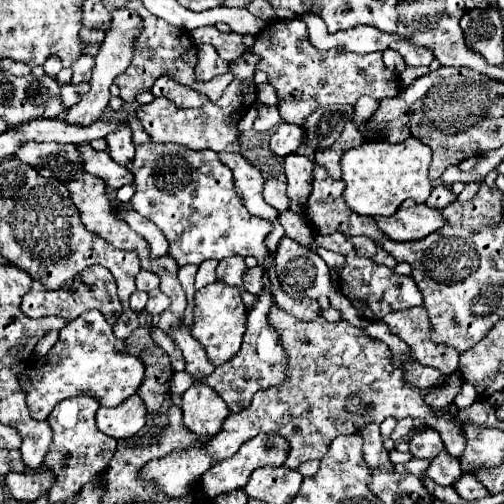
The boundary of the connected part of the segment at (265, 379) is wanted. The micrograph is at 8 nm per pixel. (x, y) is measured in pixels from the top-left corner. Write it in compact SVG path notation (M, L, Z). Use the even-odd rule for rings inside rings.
M263 267L263 271L265 271L263 273L263 291L257 295L257 303L247 313L247 331L243 335L239 353L235 357L231 357L229 361L221 363L213 371L213 375L203 381L223 397L223 401L227 403L227 407L233 413L245 409L259 389L277 387L279 383L285 383L285 363L287 363L285 347L281 347L281 339L277 339L277 331L273 331L273 325L267 319L271 305L275 305L275 299L273 299L273 293L269 291L267 269Z

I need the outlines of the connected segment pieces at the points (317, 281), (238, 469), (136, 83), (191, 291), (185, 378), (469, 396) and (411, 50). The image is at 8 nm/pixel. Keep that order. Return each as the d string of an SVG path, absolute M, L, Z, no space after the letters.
M283 237L279 247L277 247L277 253L275 253L275 273L277 273L277 279L283 287L283 291L293 297L293 299L303 299L303 297L309 297L309 299L319 299L321 295L325 295L331 305L335 309L339 309L343 313L343 317L347 321L351 321L355 327L365 327L369 321L349 303L349 299L345 299L345 295L341 295L333 285L331 285L331 275L329 275L329 269L325 265L325 261L311 249L307 247L301 247L297 241L293 241L291 237Z
M257 435L247 443L243 443L241 449L233 455L233 459L225 459L215 467L211 467L209 471L205 471L205 475L201 475L201 491L209 501L213 501L221 493L241 489L255 469L267 467L267 465L273 465L273 467L283 465L285 455L287 455L287 441L283 437L279 439L279 435Z
M153 15L149 17L149 23L151 25L145 25L141 29L141 35L137 35L137 43L133 43L133 63L129 65L129 71L125 71L125 75L119 75L115 79L115 85L119 85L119 89L121 89L121 99L131 103L131 101L135 101L135 97L137 97L139 91L151 89L151 85L155 83L155 79L159 75L169 75L177 83L187 85L193 91L207 95L209 101L215 103L223 95L225 87L233 81L233 75L231 73L223 73L223 75L217 75L215 79L211 79L209 83L197 83L195 77L193 77L195 53L197 51L195 51L195 43L189 37L189 31L173 27L167 21L157 19Z
M183 265L179 267L179 281L183 285L183 291L187 295L187 309L185 309L185 317L183 317L183 325L185 327L193 327L193 315L195 315L195 273L197 267L195 265Z
M177 373L177 375L173 375L173 379L171 379L171 391L173 391L173 393L185 393L191 383L195 383L195 379L193 379L191 375L187 375L187 373Z
M463 383L463 387L461 387L459 395L455 397L455 401L453 401L453 403L455 403L457 407L465 407L465 405L469 407L469 405L471 405L475 399L477 399L477 393L475 393L475 389L473 389L469 383Z
M393 41L389 45L393 51L397 51L407 65L429 65L433 61L433 53L429 49L423 47L413 47L413 43L405 43L405 41Z

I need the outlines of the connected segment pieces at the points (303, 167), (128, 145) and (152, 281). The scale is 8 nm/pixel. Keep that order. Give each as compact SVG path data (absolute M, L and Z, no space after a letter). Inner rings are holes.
M293 153L285 157L285 175L287 175L287 195L291 199L291 209L295 213L305 211L305 201L311 191L313 161L305 155Z
M121 125L121 127L117 127L117 131L109 133L105 139L107 139L107 145L109 145L109 155L111 155L117 163L127 165L127 163L133 159L135 147L133 147L133 139L131 139L129 127Z
M139 271L139 275L137 275L137 289L149 292L159 288L159 285L160 279L155 273L151 273L151 271Z

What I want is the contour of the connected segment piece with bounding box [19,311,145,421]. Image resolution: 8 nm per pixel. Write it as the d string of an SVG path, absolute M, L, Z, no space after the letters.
M85 311L85 315L69 321L59 331L55 347L45 357L31 363L27 373L21 373L19 383L27 395L31 417L43 421L59 401L75 395L91 395L105 407L117 407L139 389L143 371L141 359L127 353L125 343L113 335L101 311Z

